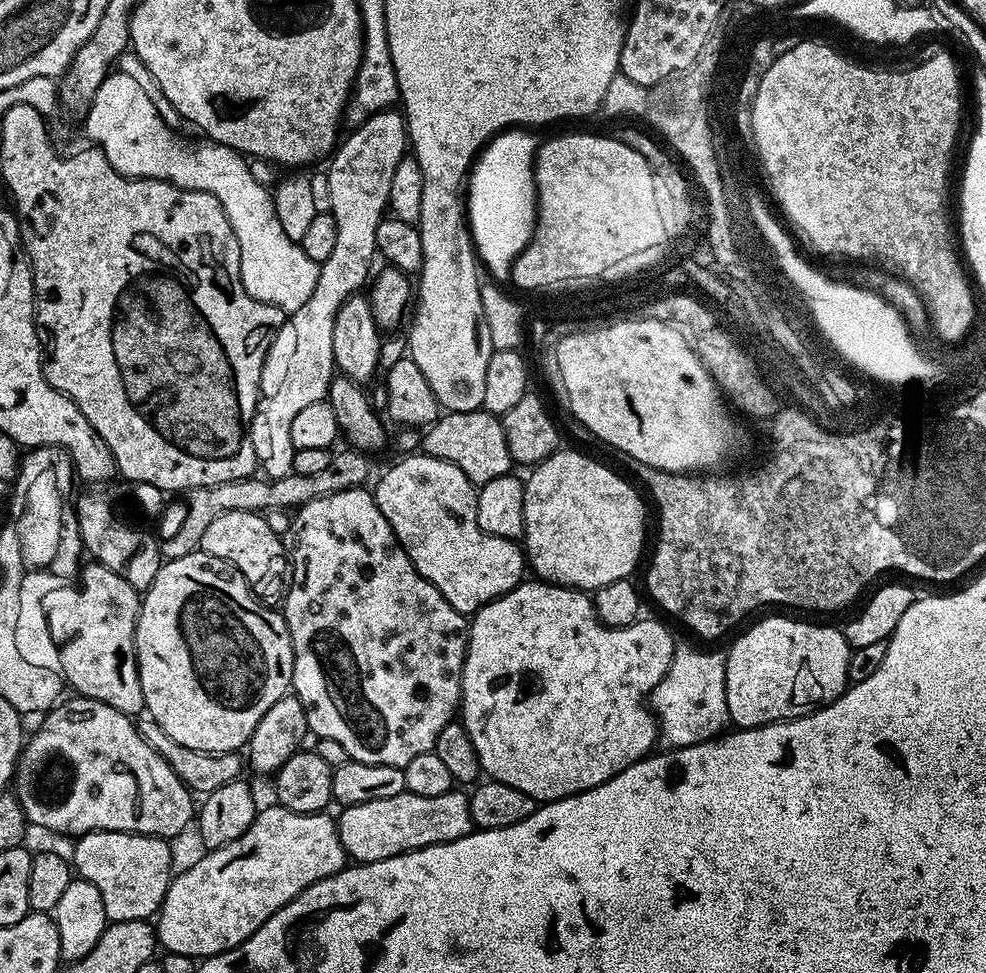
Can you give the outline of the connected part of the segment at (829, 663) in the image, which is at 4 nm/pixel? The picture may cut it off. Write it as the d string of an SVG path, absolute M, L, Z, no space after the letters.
M772 616L748 628L726 652L726 706L728 719L737 729L760 728L764 724L777 724L779 720L797 720L827 704L833 704L849 687L848 640L839 627L807 624L804 620L791 620L788 616Z

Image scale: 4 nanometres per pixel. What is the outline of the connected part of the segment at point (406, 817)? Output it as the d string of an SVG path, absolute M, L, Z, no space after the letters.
M453 790L426 798L422 794L405 791L394 798L378 798L378 802L349 804L338 816L336 829L345 853L361 864L382 862L403 852L413 852L431 844L448 844L474 830L470 814L469 793Z

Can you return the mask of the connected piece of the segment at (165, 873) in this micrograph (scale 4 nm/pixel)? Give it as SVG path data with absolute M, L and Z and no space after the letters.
M86 832L75 841L72 858L79 879L98 886L102 894L102 906L106 906L109 921L148 920L160 911L160 904L168 885L172 882L172 848L167 839L159 836L140 836L137 832Z

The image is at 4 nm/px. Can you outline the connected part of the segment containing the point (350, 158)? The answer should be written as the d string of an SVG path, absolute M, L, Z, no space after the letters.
M396 110L378 112L347 134L349 136L345 140L343 137L331 153L332 165L328 168L330 211L334 222L338 222L334 250L330 258L320 265L318 282L310 298L306 298L298 310L291 312L284 325L276 331L262 366L260 398L248 433L259 471L269 480L286 478L294 471L295 464L292 463L298 457L294 442L290 442L290 426L294 417L305 406L327 397L336 372L334 314L338 314L338 306L342 306L346 298L357 295L369 283L372 259L375 261L378 256L377 228L385 219L388 208L390 181L394 178L398 162L410 148L408 125Z

